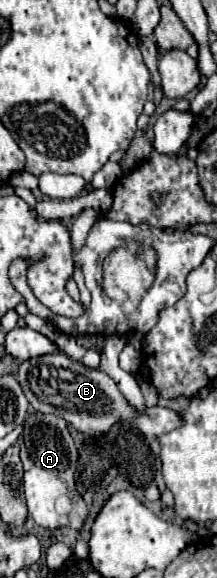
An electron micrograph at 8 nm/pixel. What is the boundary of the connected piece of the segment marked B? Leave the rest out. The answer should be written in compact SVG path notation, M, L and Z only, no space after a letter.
M62 351L20 363L16 379L20 381L28 401L32 403L32 407L36 411L60 415L66 423L80 429L86 437L98 437L98 435L108 433L108 429L118 419L130 421L146 437L160 437L162 433L168 433L168 431L184 425L182 415L168 407L156 405L156 407L146 409L146 413L142 413L142 415L136 413L128 405L128 401L124 399L124 395L120 393L116 383L106 373L102 373L100 369L88 369L82 363L72 361Z

